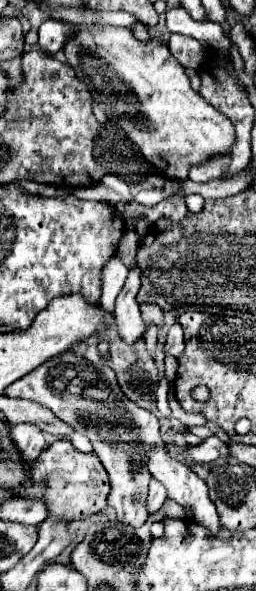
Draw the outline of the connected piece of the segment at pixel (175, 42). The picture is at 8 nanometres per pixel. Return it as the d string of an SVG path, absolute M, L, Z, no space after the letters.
M172 35L168 41L168 49L174 57L178 57L178 63L190 69L200 69L200 65L206 59L206 51L194 37L186 35Z

